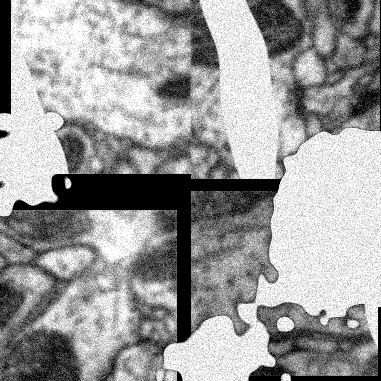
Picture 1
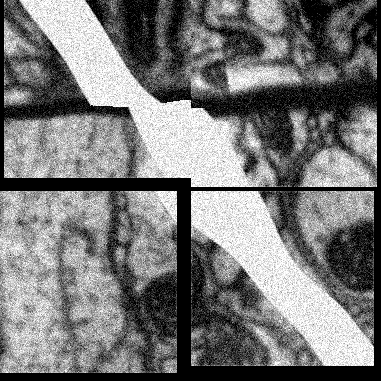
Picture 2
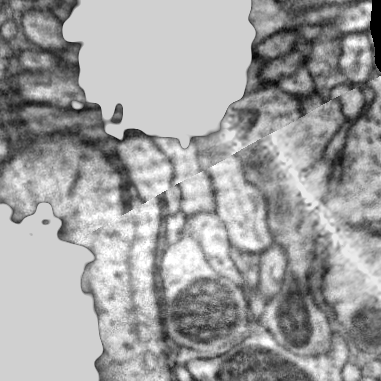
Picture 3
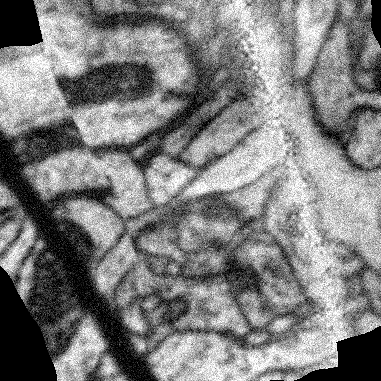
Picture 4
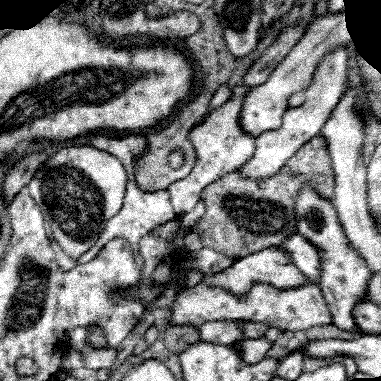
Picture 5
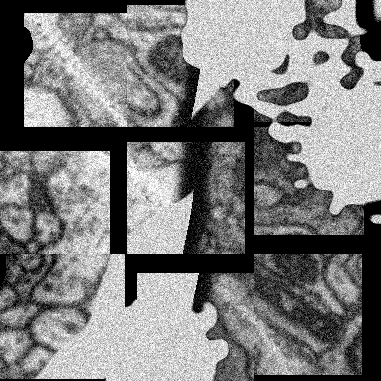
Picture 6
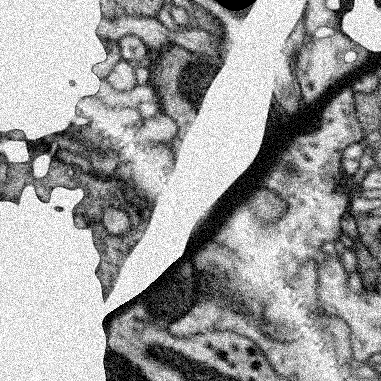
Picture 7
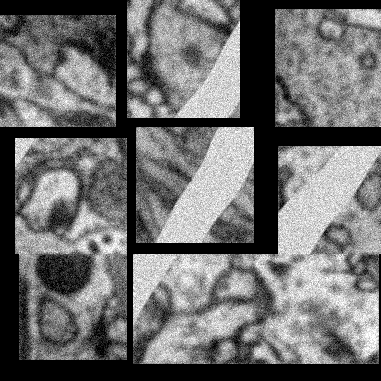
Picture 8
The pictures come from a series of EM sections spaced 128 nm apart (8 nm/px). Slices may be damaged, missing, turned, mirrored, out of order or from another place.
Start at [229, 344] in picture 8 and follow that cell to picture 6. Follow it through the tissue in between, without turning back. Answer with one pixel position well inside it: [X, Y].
[29, 260]

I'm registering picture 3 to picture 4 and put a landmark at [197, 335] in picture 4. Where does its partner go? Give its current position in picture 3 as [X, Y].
[339, 181]

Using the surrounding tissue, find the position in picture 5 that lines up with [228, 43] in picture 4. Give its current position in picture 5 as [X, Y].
[239, 40]

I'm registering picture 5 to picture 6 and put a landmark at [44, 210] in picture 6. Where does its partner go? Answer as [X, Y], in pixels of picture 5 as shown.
[219, 343]

